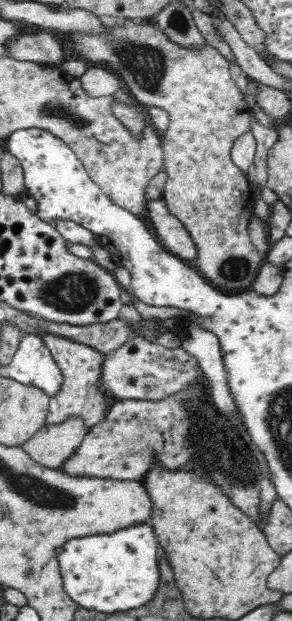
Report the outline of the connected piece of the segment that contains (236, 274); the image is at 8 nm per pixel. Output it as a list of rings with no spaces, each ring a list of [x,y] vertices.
[[[127,19],[127,28],[111,36],[71,34],[65,40],[72,55],[91,63],[107,64],[119,73],[126,82],[126,88],[143,106],[156,106],[167,112],[171,126],[161,133],[164,154],[161,198],[191,239],[196,250],[195,268],[203,279],[219,291],[247,289],[256,282],[256,275],[265,262],[265,257],[259,254],[249,237],[258,196],[247,172],[233,161],[231,150],[239,136],[253,131],[252,107],[245,91],[232,80],[228,61],[215,48],[203,50],[201,54],[179,50],[151,20],[146,21]]]

